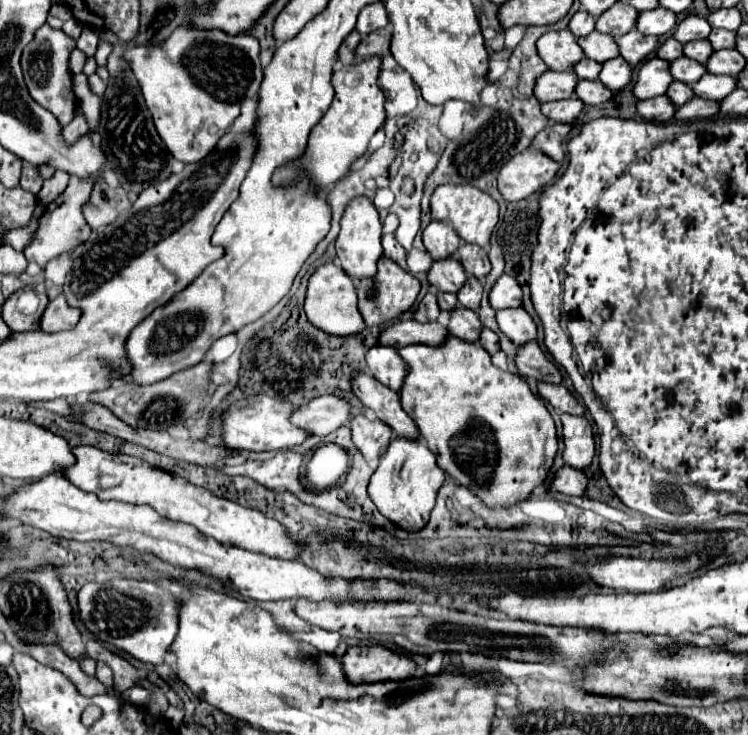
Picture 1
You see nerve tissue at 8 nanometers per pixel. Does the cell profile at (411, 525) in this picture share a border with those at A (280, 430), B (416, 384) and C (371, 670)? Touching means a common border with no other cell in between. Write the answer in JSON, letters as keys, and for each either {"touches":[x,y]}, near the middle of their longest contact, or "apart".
{"A":"apart","B":{"touches":[434,452]},"C":"apart"}

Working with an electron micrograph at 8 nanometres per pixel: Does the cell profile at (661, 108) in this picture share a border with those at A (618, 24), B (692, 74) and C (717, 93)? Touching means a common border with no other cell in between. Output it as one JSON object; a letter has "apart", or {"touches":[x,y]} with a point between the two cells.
{"A":"apart","B":"apart","C":"apart"}

